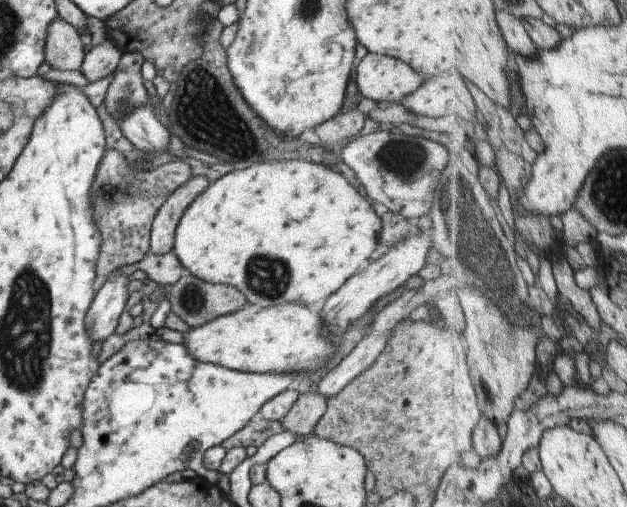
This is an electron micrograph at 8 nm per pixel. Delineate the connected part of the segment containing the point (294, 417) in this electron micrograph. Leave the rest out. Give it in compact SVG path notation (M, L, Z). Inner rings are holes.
M316 392L303 393L278 421L283 430L303 436L310 435L326 412L327 398Z

